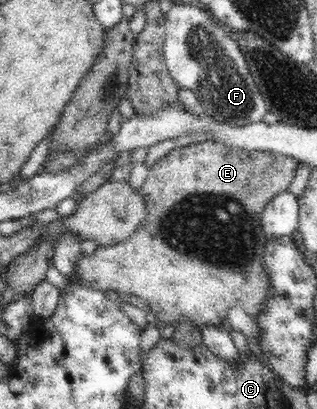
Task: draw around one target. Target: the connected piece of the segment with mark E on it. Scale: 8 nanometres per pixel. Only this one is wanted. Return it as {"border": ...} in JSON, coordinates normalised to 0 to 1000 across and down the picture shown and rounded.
{"border":[[[672,342],[539,364],[473,408],[438,462],[461,501],[451,540],[394,589],[309,599],[287,623],[256,619],[240,638],[243,689],[322,714],[356,709],[382,724],[407,716],[457,731],[511,795],[596,778],[625,800],[685,795],[703,804],[703,782],[741,746],[811,785],[839,731],[855,729],[852,687],[830,658],[830,616],[849,584],[826,557],[826,516],[912,457],[940,399],[874,372],[726,362]]]}

